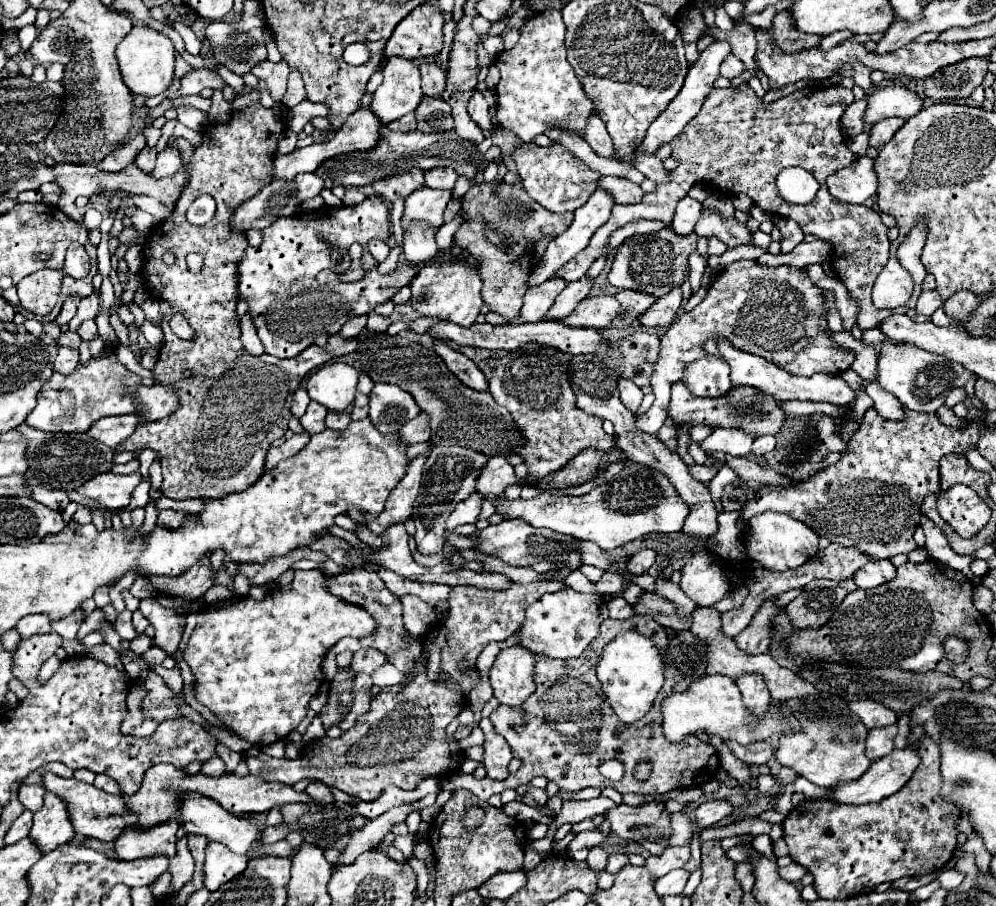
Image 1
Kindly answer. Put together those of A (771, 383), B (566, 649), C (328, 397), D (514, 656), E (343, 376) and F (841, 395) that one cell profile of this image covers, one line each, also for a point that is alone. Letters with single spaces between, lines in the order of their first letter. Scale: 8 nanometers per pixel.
A F
B
C E
D

